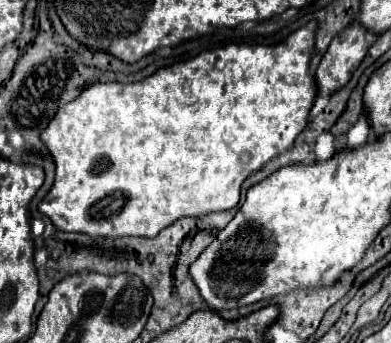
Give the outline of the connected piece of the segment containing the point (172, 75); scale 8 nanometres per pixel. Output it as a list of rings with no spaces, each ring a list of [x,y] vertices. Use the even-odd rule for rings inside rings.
[[[310,21],[306,27],[294,31],[284,43],[266,47],[266,45],[228,45],[222,49],[202,51],[200,55],[174,63],[172,67],[164,67],[156,71],[154,75],[146,77],[144,81],[120,85],[120,83],[96,83],[78,95],[78,99],[70,101],[66,107],[60,107],[50,119],[46,131],[42,131],[42,143],[46,145],[54,165],[56,165],[56,177],[52,189],[46,193],[42,203],[38,205],[38,211],[54,223],[60,231],[72,231],[72,233],[86,233],[90,237],[156,237],[164,227],[172,225],[174,221],[182,217],[202,217],[216,211],[228,211],[234,205],[238,205],[240,199],[240,185],[247,175],[254,173],[272,157],[288,151],[294,145],[294,139],[304,131],[308,125],[308,113],[312,109],[314,97],[316,97],[316,83],[314,77],[308,75],[308,65],[312,59],[314,49],[314,31],[318,23]]]

